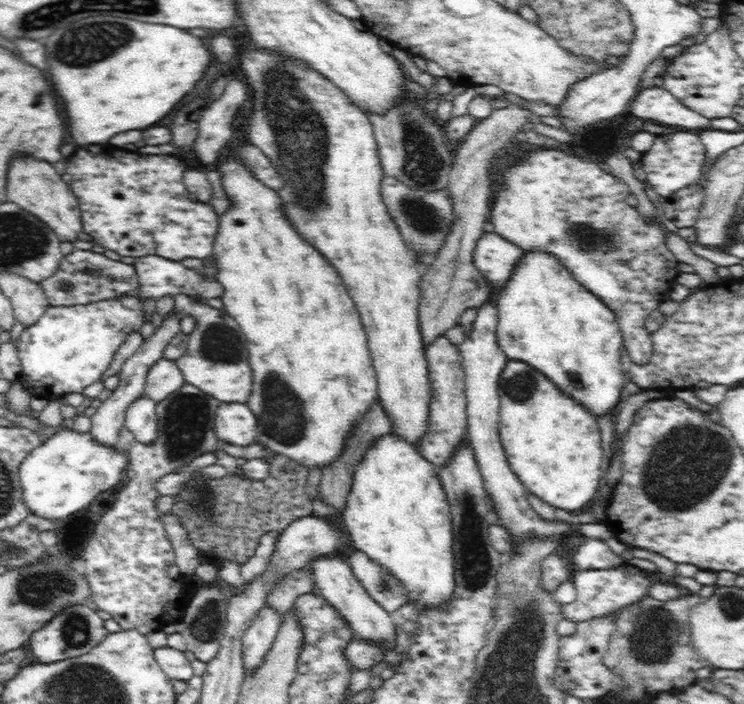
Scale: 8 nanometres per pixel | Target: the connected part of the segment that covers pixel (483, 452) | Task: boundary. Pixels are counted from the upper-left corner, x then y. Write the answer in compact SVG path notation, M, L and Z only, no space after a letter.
M482 305L478 309L478 317L468 339L459 345L461 353L461 368L465 374L465 397L467 400L467 431L468 443L472 446L479 471L483 476L486 492L492 494L496 508L500 510L504 526L520 540L524 534L556 534L573 530L576 526L560 519L544 519L528 502L524 483L510 468L499 437L499 382L508 356L500 350L496 326L499 325L499 312L494 306Z

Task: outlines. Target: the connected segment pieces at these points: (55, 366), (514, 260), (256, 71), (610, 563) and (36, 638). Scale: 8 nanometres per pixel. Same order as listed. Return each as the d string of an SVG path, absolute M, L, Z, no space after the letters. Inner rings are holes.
M132 298L124 300L102 300L76 306L52 306L35 325L25 326L15 342L20 368L21 384L32 396L50 400L58 400L61 396L71 393L81 394L84 388L98 382L116 348L126 340L130 332L136 332L142 327L142 306ZM126 304L136 306L136 314Z
M484 231L476 240L475 247L471 252L474 268L485 276L489 283L494 282L501 288L512 278L516 264L522 260L521 248L506 241L496 231Z
M244 46L244 50L238 54L238 70L242 73L243 82L246 82L250 88L250 100L252 100L252 114L248 117L250 124L249 139L252 145L256 145L264 154L268 155L270 161L274 162L276 172L280 173L280 177L284 178L284 188L278 190L278 195L283 202L283 212L296 228L296 232L312 244L321 254L336 268L340 273L340 278L346 285L346 290L352 297L353 304L357 309L357 314L360 316L364 333L366 333L369 354L372 358L374 369L377 373L377 394L380 397L381 408L384 408L385 414L391 418L391 432L401 438L401 440L410 442L414 448L418 447L428 430L428 418L430 418L429 405L431 400L432 388L431 378L428 376L427 356L425 354L425 344L423 334L420 332L419 322L419 298L421 293L421 275L422 271L419 266L416 266L416 261L408 252L408 247L404 245L400 231L396 223L389 216L388 209L385 208L384 202L381 200L380 188L381 179L383 178L383 168L378 154L377 142L371 122L366 117L366 114L360 109L360 106L353 104L348 96L345 96L344 90L337 88L336 84L324 74L314 69L312 65L302 62L296 55L278 54L272 52L272 49L260 50L260 48L252 48L252 46Z
M586 537L584 543L576 547L570 564L576 569L590 570L612 568L626 561L620 559L602 538Z
M72 605L64 609L64 614L60 614L60 618L52 618L48 626L32 633L32 640L27 642L27 645L34 654L34 658L43 663L79 657L81 654L90 653L107 636L109 632L104 627L104 621L95 610L87 605Z

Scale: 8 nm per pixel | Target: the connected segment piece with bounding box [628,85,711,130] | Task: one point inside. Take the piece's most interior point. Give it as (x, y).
(655, 103)

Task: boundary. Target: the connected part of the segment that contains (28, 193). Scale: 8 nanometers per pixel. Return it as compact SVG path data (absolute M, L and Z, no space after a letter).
M20 158L20 162L12 166L12 174L8 174L7 200L46 222L59 240L76 242L78 232L83 230L79 202L61 174L48 164L38 162L36 158Z

